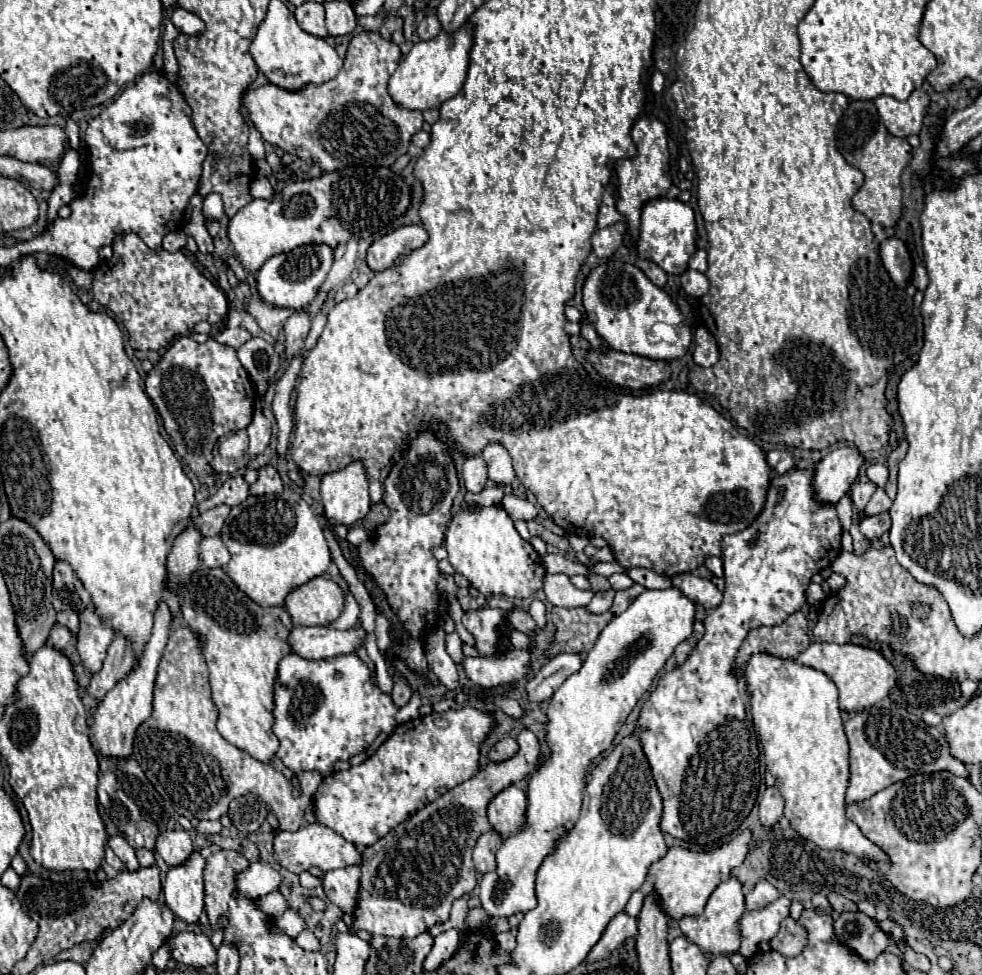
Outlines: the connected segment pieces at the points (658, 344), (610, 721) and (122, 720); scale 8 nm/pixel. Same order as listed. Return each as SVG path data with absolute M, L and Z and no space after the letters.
M621 260L601 262L591 270L583 290L587 318L611 350L653 360L673 360L687 354L693 338L683 314L667 292L655 286L637 266Z
M677 588L645 590L621 616L613 618L601 632L583 668L569 676L549 700L547 742L551 758L543 762L529 780L527 828L503 840L497 852L497 870L479 882L481 908L489 918L509 918L537 906L535 874L553 842L579 818L585 774L591 758L605 752L629 712L649 690L657 672L665 666L675 646L693 632L695 604Z
M165 602L159 604L157 614L155 614L155 626L151 632L149 642L145 644L143 656L139 658L137 666L129 672L129 678L123 678L109 694L99 702L95 714L93 714L93 724L91 724L91 744L95 752L103 758L129 758L133 754L133 740L137 728L149 718L153 712L151 702L153 702L153 682L157 676L157 664L161 660L161 654L165 650L165 644L169 640L171 632L171 610L167 608Z

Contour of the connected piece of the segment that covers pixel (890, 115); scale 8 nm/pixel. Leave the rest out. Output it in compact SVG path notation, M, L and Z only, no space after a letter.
M913 90L911 96L903 102L891 96L875 98L877 112L885 124L885 128L893 136L907 138L911 134L919 134L925 118L925 108L929 106L929 96L923 90Z

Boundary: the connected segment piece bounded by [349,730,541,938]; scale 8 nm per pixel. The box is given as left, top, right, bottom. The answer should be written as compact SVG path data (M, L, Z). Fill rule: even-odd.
M523 730L517 740L521 748L513 758L481 768L473 778L457 784L363 850L363 878L351 932L367 930L369 934L415 938L435 926L437 920L445 922L453 900L475 888L477 872L471 852L477 838L491 830L487 804L501 790L529 776L541 760L541 744L531 730Z

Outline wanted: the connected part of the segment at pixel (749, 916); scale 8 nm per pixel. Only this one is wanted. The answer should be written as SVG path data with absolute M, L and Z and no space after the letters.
M779 896L773 904L765 906L763 910L745 912L739 928L741 928L741 954L753 956L757 944L771 940L779 932L779 924L783 918L789 916L791 900L787 896Z

